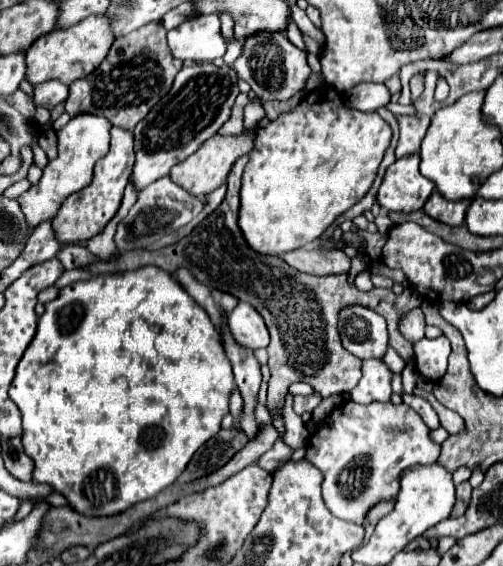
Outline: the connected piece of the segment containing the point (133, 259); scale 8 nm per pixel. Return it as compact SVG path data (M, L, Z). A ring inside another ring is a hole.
M248 155L240 157L228 175L228 191L224 201L212 211L204 221L200 221L194 231L182 237L178 243L158 249L158 251L134 251L116 255L114 261L96 261L88 269L94 275L100 273L122 273L142 269L146 265L160 267L162 271L174 273L180 267L186 267L194 279L208 289L222 289L224 293L234 295L240 301L250 303L264 319L270 345L268 349L268 409L282 409L284 397L288 393L288 385L294 381L304 381L312 385L316 393L322 397L330 397L336 393L346 393L356 387L360 381L362 361L352 357L340 343L338 335L338 313L342 307L352 303L364 303L364 307L374 309L387 322L389 345L398 352L404 361L412 361L412 343L398 331L400 317L404 317L414 307L420 307L420 295L414 289L404 289L404 293L394 295L392 289L372 289L368 293L358 291L354 285L348 285L348 275L326 275L316 277L308 273L300 273L288 267L280 257L268 257L252 251L238 227L238 207L240 207L240 177L244 165L248 163Z

